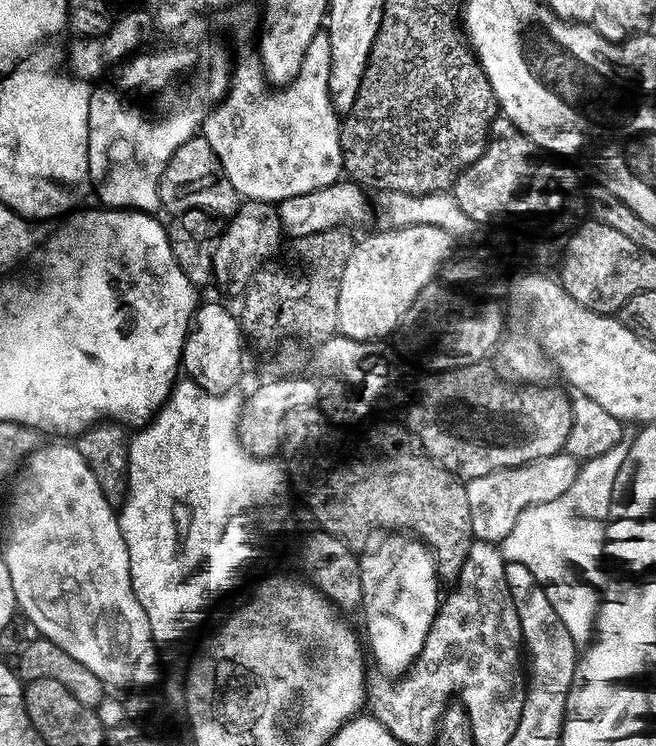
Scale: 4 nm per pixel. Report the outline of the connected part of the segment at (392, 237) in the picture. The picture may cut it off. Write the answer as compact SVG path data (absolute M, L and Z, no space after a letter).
M407 224L401 228L385 227L385 232L372 232L353 243L350 258L342 269L342 282L338 286L338 318L336 332L355 340L383 341L383 336L395 333L404 322L404 315L412 309L412 303L439 277L440 269L453 255L452 233L433 224Z

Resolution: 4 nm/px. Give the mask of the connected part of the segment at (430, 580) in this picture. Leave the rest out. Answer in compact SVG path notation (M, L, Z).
M388 534L384 541L373 552L359 557L360 581L362 594L360 595L360 608L364 612L364 632L366 648L376 659L383 675L388 678L399 678L411 668L422 646L426 642L426 634L436 617L436 609L440 607L442 599L441 581L436 574L436 560L423 540L416 539L411 534Z

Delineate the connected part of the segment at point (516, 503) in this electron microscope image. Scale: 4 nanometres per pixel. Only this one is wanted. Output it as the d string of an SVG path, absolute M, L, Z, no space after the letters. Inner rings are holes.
M561 450L546 458L534 458L525 464L499 468L490 474L482 474L482 478L467 481L466 498L470 502L473 537L486 544L499 545L506 534L514 530L514 522L518 522L518 514L522 514L522 510L549 504L554 502L554 498L562 498L562 494L570 490L578 473L578 461L569 452Z

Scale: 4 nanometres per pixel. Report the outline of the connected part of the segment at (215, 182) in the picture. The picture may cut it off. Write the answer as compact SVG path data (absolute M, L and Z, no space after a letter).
M202 134L191 136L166 162L166 170L160 179L160 208L168 214L185 212L186 210L202 210L213 217L231 218L240 209L242 198L230 186L230 178L222 170L222 162L218 162L218 154L214 154L214 146Z

